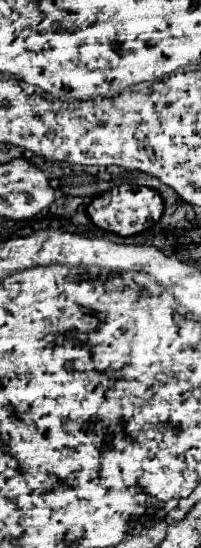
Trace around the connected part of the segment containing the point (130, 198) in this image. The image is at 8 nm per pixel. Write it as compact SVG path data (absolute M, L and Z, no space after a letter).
M119 185L119 187L113 187L111 191L95 197L91 201L91 205L87 207L87 213L97 227L123 235L123 237L129 237L129 235L135 235L135 233L141 233L141 231L153 227L161 219L163 209L165 209L163 199L155 189L137 187L137 185Z

